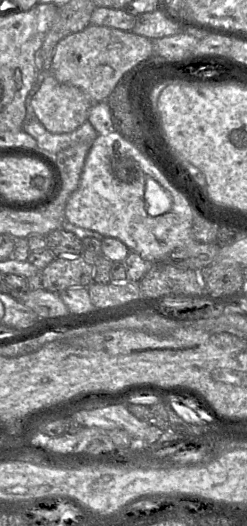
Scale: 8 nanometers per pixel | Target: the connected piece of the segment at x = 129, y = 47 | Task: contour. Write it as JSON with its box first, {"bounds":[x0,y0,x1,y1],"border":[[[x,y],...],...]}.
{"bounds":[48,25,153,103],"border":[[[89,25],[58,42],[48,73],[60,83],[79,88],[92,103],[97,103],[106,100],[125,73],[133,68],[135,72],[153,55],[153,41],[147,37],[132,31]]]}

